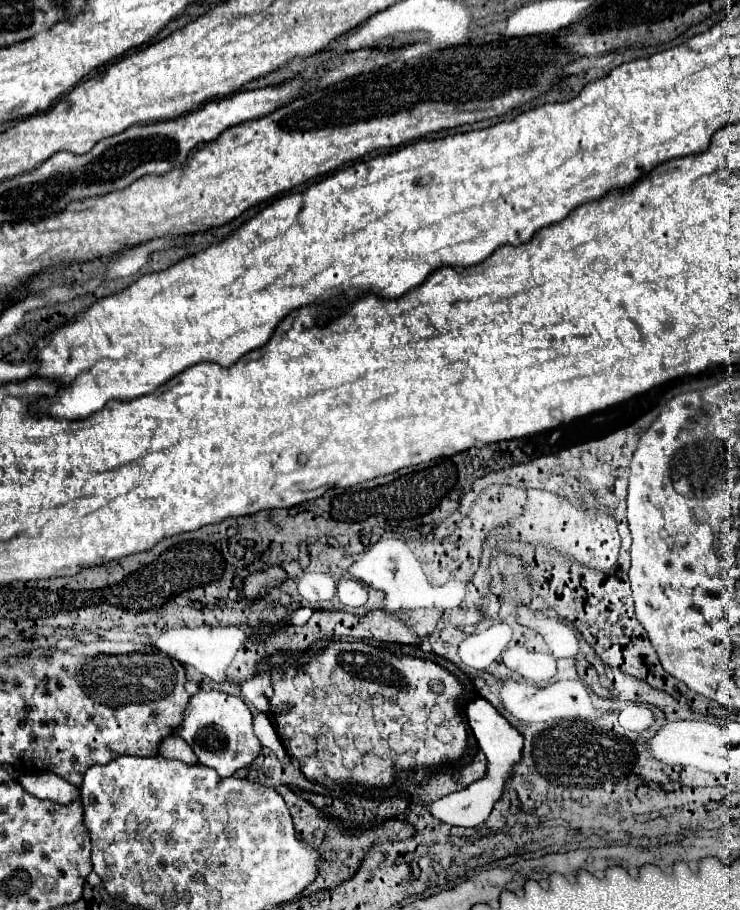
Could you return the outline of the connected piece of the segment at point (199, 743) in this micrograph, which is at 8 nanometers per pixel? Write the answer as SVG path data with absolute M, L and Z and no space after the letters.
M200 689L190 697L178 735L192 747L198 763L216 769L220 777L232 777L238 769L250 765L262 749L252 731L252 713L248 705L240 697L232 697L216 689Z

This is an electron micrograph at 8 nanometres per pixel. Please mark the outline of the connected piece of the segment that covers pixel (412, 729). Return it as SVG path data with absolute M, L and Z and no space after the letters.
M332 641L330 645L326 645L322 651L312 655L312 661L308 665L302 667L276 667L272 671L272 687L274 687L274 695L270 699L270 707L276 719L276 727L280 729L280 733L288 739L288 751L292 757L298 759L302 773L316 783L334 787L340 783L362 783L362 785L390 785L394 781L396 769L398 771L408 771L408 769L440 769L444 763L454 763L458 761L464 753L466 753L466 723L462 721L460 715L460 701L464 695L464 687L462 683L456 681L454 675L450 675L444 667L426 661L426 659L414 659L414 657L394 657L388 651L380 651L372 645L368 645L366 641Z

